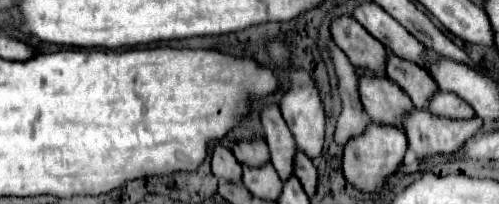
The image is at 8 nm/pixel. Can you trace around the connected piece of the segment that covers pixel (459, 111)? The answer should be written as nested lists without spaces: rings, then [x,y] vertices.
[[[450,91],[436,93],[428,105],[428,111],[434,113],[436,117],[446,117],[446,119],[472,119],[472,117],[476,117],[474,109],[464,99],[458,97],[456,93],[450,93]]]

